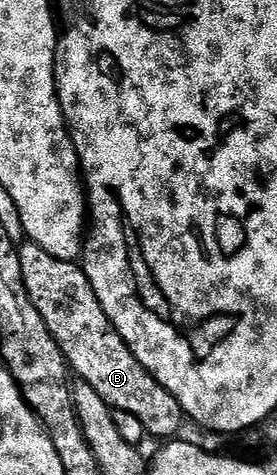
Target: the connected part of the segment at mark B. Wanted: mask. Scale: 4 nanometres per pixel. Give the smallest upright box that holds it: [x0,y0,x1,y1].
[19,241,186,441]

